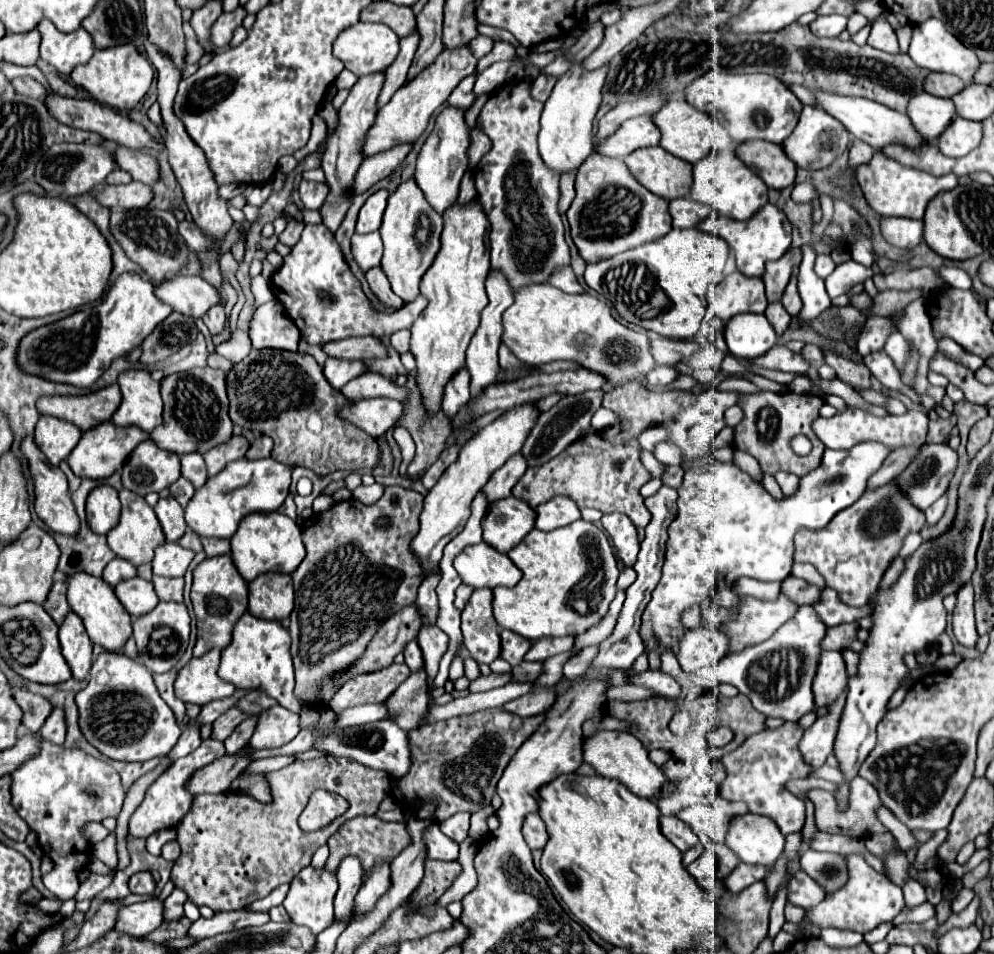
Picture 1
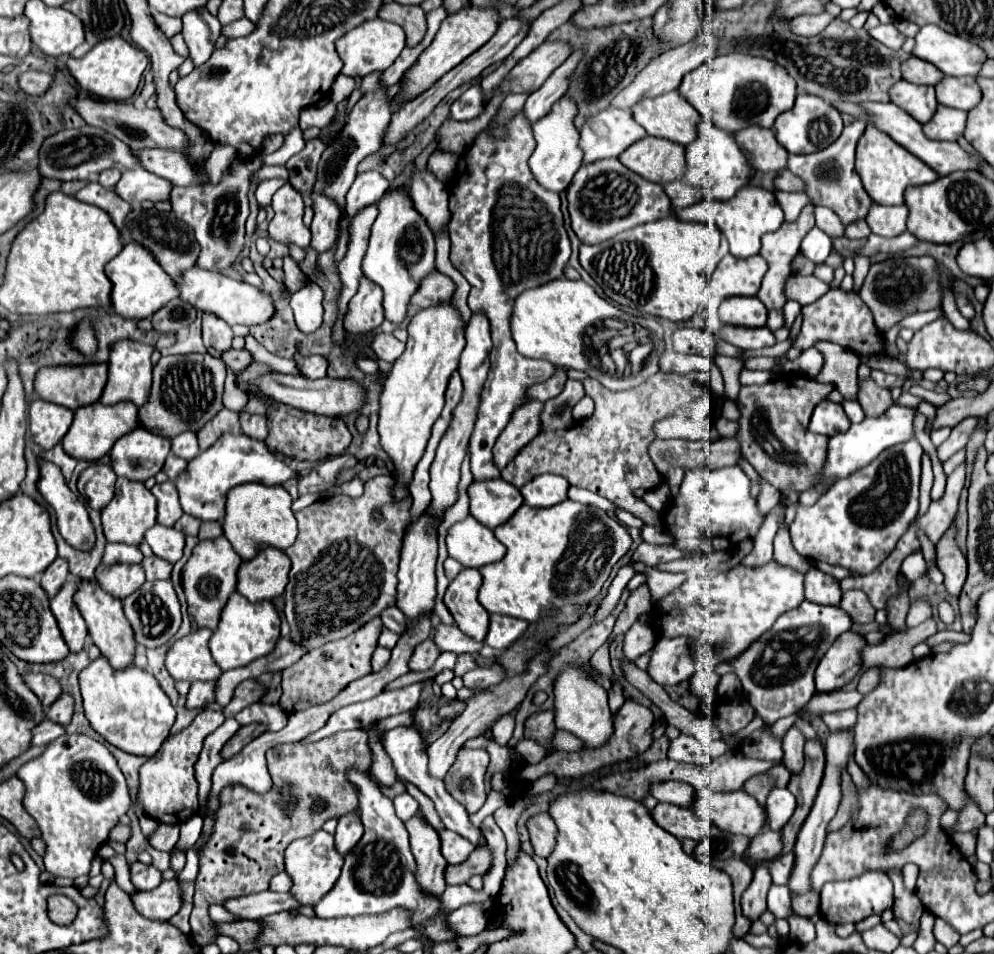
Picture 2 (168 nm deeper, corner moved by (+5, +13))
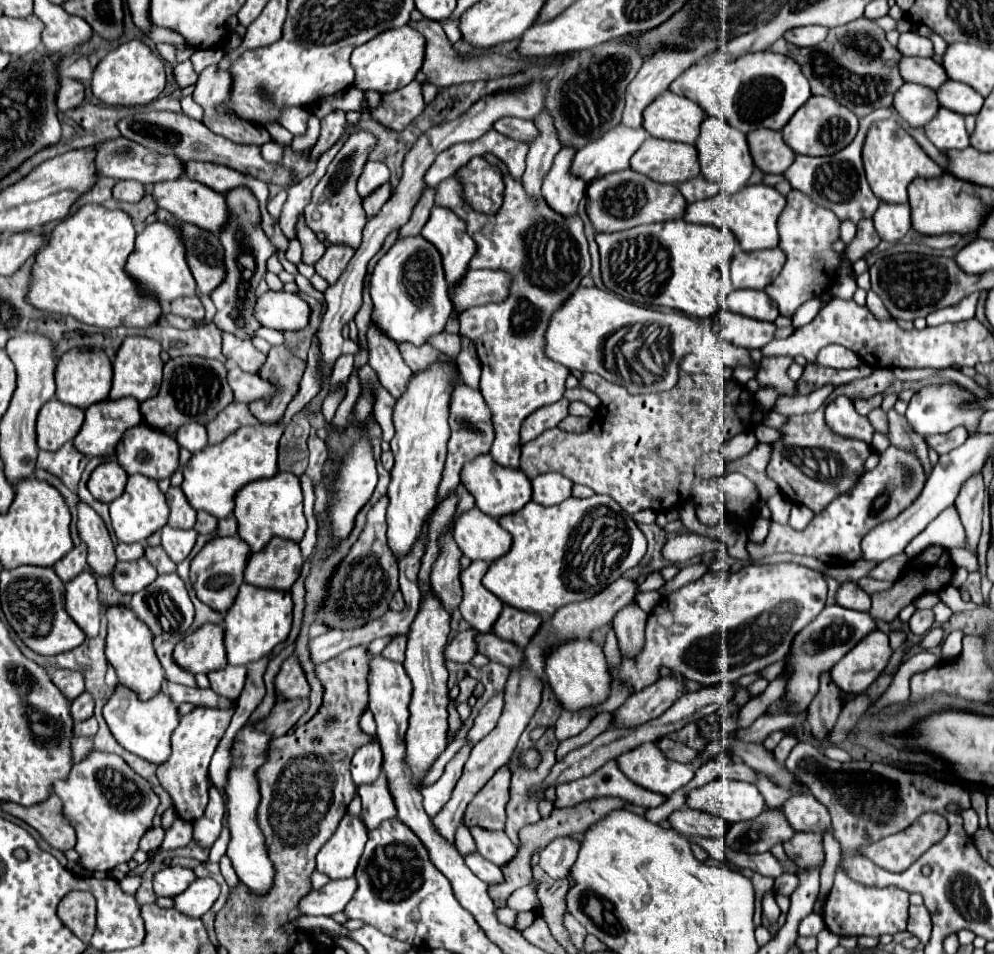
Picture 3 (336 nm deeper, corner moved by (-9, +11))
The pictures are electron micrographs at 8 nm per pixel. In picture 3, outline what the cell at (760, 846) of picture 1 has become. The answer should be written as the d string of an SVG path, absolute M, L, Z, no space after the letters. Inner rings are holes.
M714 779L686 795L686 807L722 817L728 823L754 819L766 807L764 797L752 783L734 779Z

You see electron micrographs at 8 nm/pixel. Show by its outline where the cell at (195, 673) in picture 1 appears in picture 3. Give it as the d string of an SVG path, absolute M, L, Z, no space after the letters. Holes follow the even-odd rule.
M204 623L174 647L174 661L190 673L210 673L228 665L224 651L224 627Z

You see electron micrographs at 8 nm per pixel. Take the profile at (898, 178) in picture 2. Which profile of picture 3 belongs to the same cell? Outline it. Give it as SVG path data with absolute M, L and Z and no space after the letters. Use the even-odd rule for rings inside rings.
M886 119L872 123L862 149L864 171L874 195L886 203L906 203L906 187L916 177L940 177L942 169L922 151L922 147L896 121Z

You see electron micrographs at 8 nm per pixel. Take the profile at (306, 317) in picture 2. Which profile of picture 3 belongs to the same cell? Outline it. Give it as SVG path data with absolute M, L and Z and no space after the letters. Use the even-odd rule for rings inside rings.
M310 347L308 353L308 365L300 383L300 391L298 395L288 403L288 409L284 413L284 417L274 425L264 425L258 423L254 427L240 427L238 431L234 431L232 435L228 435L222 443L216 445L206 445L202 451L196 451L190 461L184 465L182 473L184 473L184 481L182 481L182 491L188 499L188 503L200 511L208 511L210 515L214 515L216 519L224 519L228 515L232 515L234 511L234 495L238 489L242 489L246 483L262 479L262 477L274 477L278 473L278 465L276 465L276 451L278 451L278 441L284 433L284 427L290 423L290 419L304 409L304 405L308 401L312 401L318 395L318 347Z

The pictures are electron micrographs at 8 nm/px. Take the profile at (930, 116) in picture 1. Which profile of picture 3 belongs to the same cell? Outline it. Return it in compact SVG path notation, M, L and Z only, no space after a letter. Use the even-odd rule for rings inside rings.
M904 83L894 93L894 109L910 127L916 129L930 123L930 119L940 109L940 103L936 99L936 91L924 85Z

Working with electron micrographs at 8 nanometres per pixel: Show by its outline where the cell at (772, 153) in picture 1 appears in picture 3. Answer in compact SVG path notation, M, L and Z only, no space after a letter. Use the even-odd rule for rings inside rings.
M770 129L750 131L748 147L754 165L764 173L782 175L794 161L794 151L784 143L780 131L770 131Z

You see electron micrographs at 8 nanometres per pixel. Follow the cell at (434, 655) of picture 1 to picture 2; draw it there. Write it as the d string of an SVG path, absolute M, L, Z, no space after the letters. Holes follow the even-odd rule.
M436 625L434 629L434 643L438 645L438 649L442 651L454 651L454 653L472 653L478 655L478 651L482 649L482 643L470 639L468 635L464 635L456 625Z

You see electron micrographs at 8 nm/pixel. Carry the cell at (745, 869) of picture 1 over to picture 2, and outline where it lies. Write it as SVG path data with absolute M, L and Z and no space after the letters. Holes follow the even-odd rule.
M764 829L764 831L762 831L758 837L754 837L754 841L748 845L746 857L748 857L752 863L758 863L758 861L772 859L774 855L780 853L780 849L782 849L780 831Z

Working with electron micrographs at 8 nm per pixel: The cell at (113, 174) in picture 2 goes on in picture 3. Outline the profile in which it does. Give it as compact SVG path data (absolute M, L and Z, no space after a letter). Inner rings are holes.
M118 181L116 185L114 185L114 199L118 199L118 201L126 201L126 203L138 203L142 197L144 197L144 193L146 193L146 189L144 189L144 185L142 183L138 183L138 181Z

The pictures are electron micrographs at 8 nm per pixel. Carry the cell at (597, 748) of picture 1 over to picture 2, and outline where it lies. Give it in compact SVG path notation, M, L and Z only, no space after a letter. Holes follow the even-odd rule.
M568 667L554 683L554 711L556 711L556 727L564 729L576 737L580 737L580 741L584 743L586 749L596 749L606 745L612 735L614 735L614 727L612 727L612 713L608 707L608 697L606 697L606 689L596 683L592 677L586 675L586 671L582 667Z

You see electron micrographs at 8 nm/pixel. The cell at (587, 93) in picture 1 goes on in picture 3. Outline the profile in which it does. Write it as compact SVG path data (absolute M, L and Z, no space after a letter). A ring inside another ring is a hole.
M564 147L554 159L552 169L544 177L542 195L544 201L552 211L558 211L558 215L576 215L578 203L584 197L586 183L570 173L570 163L574 159L574 149Z

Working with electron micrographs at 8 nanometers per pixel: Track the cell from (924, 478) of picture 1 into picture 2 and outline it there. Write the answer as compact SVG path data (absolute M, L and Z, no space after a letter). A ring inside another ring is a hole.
M968 417L968 419L964 419L964 421L960 421L960 423L952 429L952 435L936 449L940 463L948 461L956 451L960 451L960 449L966 445L968 435L970 435L972 429L976 427L976 421L978 421L976 417Z

